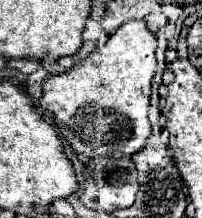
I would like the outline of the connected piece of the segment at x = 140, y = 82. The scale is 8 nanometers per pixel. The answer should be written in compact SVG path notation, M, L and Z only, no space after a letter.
M139 19L123 23L99 49L91 53L89 59L79 63L77 67L69 69L63 75L47 77L43 83L43 95L39 99L39 107L45 115L55 121L59 133L65 135L65 141L73 147L75 153L85 157L125 157L133 155L147 143L151 135L151 125L147 119L149 111L149 95L151 95L151 79L155 75L155 49L157 39L147 29L147 25Z

